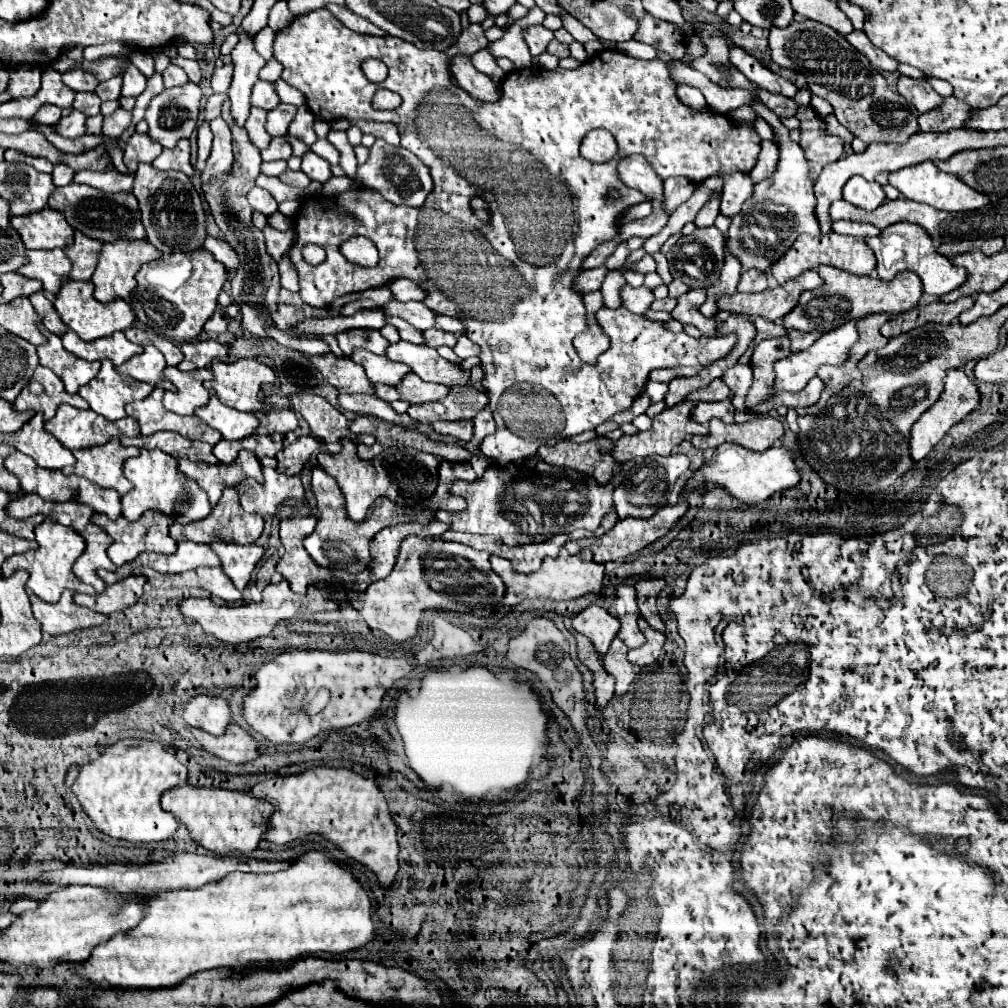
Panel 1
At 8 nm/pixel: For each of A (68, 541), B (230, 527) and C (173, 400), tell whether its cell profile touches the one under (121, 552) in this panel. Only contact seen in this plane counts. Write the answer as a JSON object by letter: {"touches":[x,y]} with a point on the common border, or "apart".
{"A":"apart","B":{"touches":[169,533]},"C":"apart"}

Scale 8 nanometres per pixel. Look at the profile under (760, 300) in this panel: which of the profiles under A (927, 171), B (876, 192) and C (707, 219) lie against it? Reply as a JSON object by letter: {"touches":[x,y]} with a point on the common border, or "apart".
{"A":"apart","B":"apart","C":"apart"}

